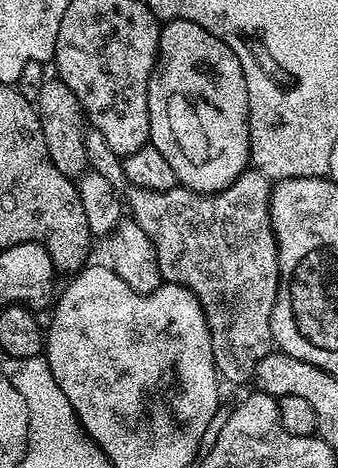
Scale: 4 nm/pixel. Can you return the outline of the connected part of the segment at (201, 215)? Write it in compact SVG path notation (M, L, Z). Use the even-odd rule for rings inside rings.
M247 168L227 189L217 194L197 194L180 184L167 192L151 192L147 188L129 186L123 194L128 213L129 210L133 213L130 214L132 221L137 222L139 228L147 232L151 244L155 244L162 279L186 286L205 307L215 368L226 383L248 383L259 360L274 349L271 312L277 299L279 256L269 215L270 189L271 179L266 174Z

